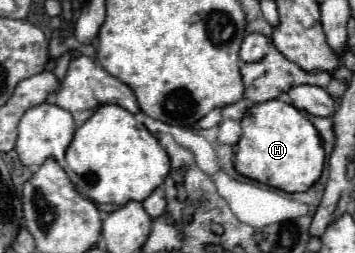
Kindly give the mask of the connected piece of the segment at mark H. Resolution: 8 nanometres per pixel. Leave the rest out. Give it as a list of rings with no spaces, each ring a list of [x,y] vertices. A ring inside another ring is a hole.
[[[284,100],[258,102],[240,120],[242,136],[236,144],[234,168],[246,178],[258,180],[282,192],[306,192],[322,174],[324,148],[314,124],[298,108]]]

